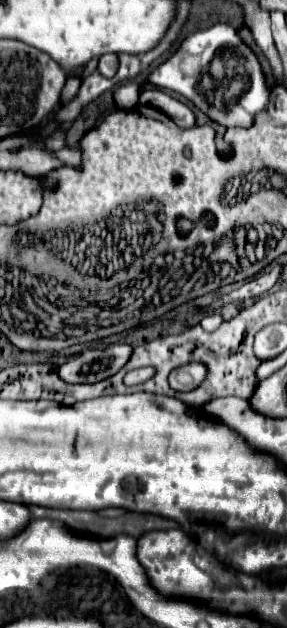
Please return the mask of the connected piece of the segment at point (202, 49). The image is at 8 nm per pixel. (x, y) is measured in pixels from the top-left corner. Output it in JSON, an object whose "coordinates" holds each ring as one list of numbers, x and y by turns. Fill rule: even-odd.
{"coordinates":[[214,24,208,30,192,32,186,36,176,54,164,60,148,76,148,82,152,86,162,86,166,90,182,94,224,128,250,126,254,114,268,106,270,96,270,88,266,86,258,58,240,40,238,32,230,24]]}

